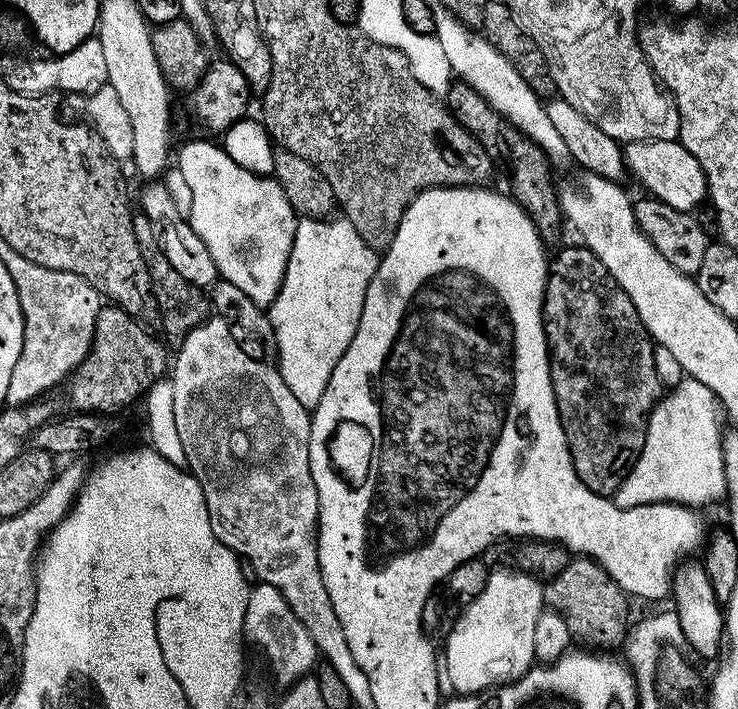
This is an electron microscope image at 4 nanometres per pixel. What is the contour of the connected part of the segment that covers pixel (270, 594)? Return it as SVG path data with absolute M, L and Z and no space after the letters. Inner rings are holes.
M257 583L249 591L242 629L249 645L252 643L264 648L264 656L281 686L295 684L300 677L309 675L318 663L314 638L306 634L306 626L298 622L286 598L282 598L282 594L274 586Z

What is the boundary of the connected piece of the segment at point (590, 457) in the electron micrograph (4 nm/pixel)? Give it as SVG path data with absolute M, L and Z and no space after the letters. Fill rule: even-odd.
M587 246L579 247L564 248L556 257L553 255L548 262L548 281L544 287L544 309L542 310L544 337L548 343L548 369L550 370L550 382L554 390L562 430L566 434L566 442L568 443L574 470L580 481L594 494L611 497L620 489L620 483L627 476L629 468L635 466L636 459L642 454L642 446L646 442L646 434L648 433L648 419L662 396L662 391L660 392L660 372L656 369L657 349L654 347L654 341L648 335L642 318L638 318L638 310L634 306L634 302L630 302L630 294L626 294L626 290L622 290L622 286L618 286L618 282L610 274L610 270L606 270L604 263Z

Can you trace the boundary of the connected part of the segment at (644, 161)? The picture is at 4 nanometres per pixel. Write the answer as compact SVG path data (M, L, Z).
M679 139L672 141L634 141L625 143L625 169L645 188L649 197L666 202L680 212L692 212L700 203L705 203L708 194L708 183L702 166L698 166L698 158L682 146Z

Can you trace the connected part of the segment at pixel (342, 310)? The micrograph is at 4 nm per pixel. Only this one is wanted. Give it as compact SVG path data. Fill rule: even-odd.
M304 218L297 223L284 281L267 314L276 335L280 377L294 389L304 408L314 410L320 405L338 358L346 354L377 263L378 253L362 242L348 220Z

